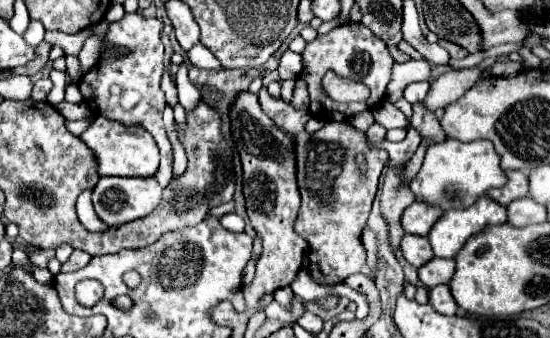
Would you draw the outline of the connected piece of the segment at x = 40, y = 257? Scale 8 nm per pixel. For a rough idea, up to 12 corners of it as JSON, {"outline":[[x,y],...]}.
{"outline":[[34,250],[30,252],[30,262],[46,268],[48,258],[54,250]]}

